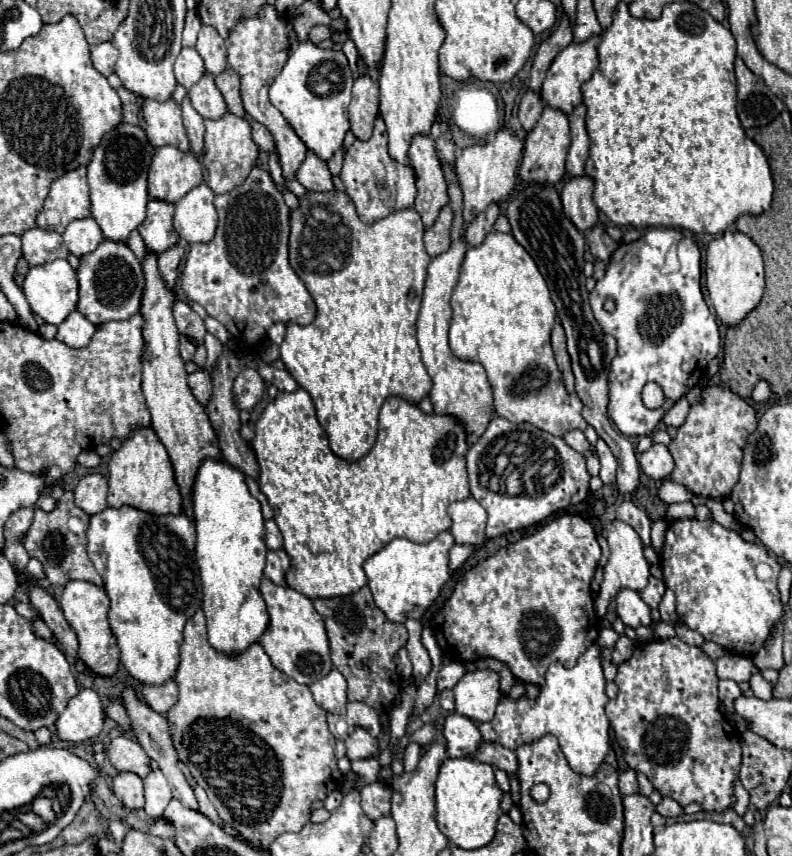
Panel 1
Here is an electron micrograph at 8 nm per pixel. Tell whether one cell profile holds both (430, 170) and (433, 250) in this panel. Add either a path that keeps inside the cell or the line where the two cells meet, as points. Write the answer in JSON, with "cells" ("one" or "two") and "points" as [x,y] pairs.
{"cells":"two","points":[[425,228],[431,227],[436,222],[436,219],[438,218],[438,215],[440,214],[442,207],[444,207],[444,205],[449,204]]}

